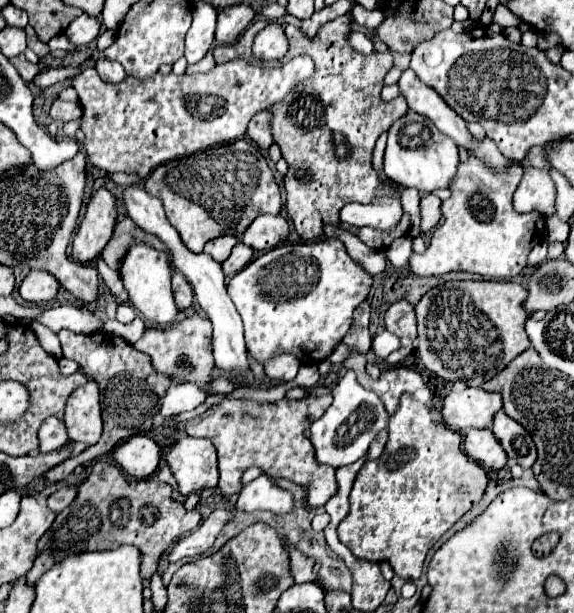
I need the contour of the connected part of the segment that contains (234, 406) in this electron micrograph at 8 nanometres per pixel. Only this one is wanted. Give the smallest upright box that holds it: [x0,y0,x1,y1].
[185,395,337,507]

